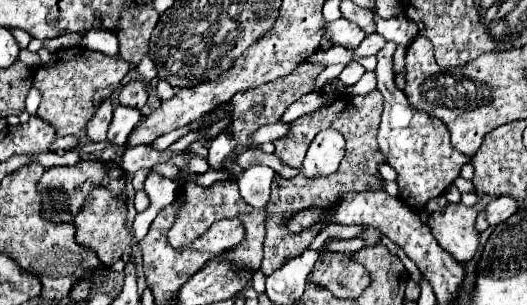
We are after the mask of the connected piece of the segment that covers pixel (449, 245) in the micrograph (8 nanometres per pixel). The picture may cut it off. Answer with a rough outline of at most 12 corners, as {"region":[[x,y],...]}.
{"region":[[462,203],[430,215],[428,227],[458,263],[474,257],[476,209]]}

